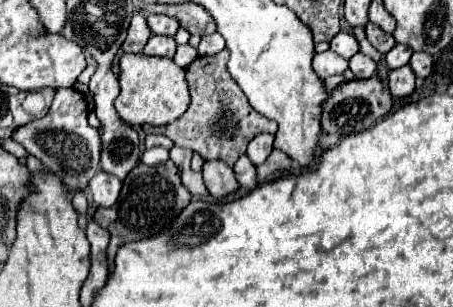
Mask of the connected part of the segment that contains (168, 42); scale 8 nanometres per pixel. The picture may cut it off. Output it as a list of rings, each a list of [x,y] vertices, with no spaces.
[[[151,35],[151,39],[147,41],[143,53],[145,55],[157,55],[157,57],[173,57],[175,55],[175,39],[173,37],[159,37],[159,35]]]

